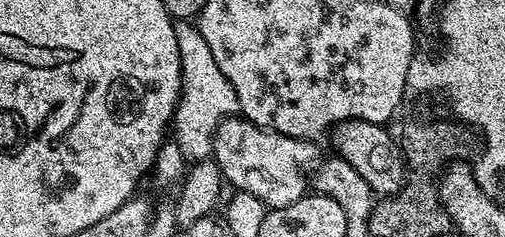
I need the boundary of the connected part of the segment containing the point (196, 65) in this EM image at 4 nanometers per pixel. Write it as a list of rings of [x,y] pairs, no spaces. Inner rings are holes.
[[[178,21],[175,26],[178,57],[181,58],[182,86],[179,101],[172,116],[171,138],[186,161],[208,159],[214,151],[214,136],[221,121],[240,113],[236,91],[217,67],[217,62],[201,37],[198,27],[190,21]]]

